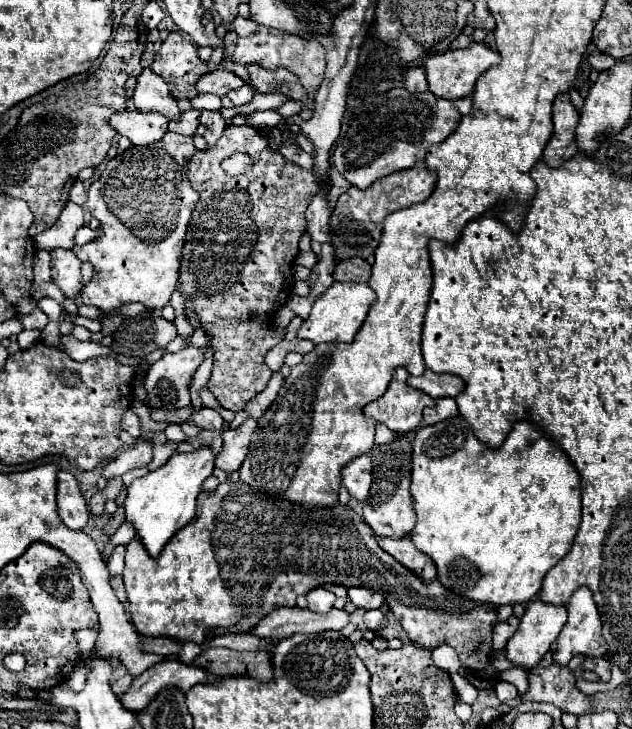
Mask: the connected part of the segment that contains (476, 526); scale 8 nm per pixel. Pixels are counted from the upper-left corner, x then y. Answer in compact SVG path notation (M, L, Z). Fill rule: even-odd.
M461 415L429 425L429 427L421 427L413 439L413 467L411 469L413 469L411 471L411 495L415 497L415 513L417 513L417 525L411 531L411 539L419 551L427 553L433 559L433 563L437 565L437 579L447 589L463 597L469 597L473 601L493 603L493 607L525 603L539 593L547 571L569 553L573 545L573 537L581 521L581 489L579 489L579 475L577 475L579 471L575 471L573 461L561 453L559 445L555 441L549 441L549 437L541 429L535 429L535 425L521 423L521 421L515 423L513 429L509 431L509 437L495 449L479 441L471 425Z

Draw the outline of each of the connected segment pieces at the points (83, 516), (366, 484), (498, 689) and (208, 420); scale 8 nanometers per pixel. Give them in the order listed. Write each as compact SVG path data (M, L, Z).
M59 471L57 475L57 509L69 529L81 531L89 521L87 501L71 471Z
M361 455L343 467L343 471L341 471L343 485L347 487L347 491L353 499L359 499L359 501L367 499L367 493L371 489L371 481L373 481L371 473L373 473L373 465L367 455Z
M497 681L497 685L495 685L495 693L497 693L497 697L499 697L501 703L505 703L505 701L517 697L517 689L515 689L515 685L505 683L505 681Z
M199 409L189 417L189 423L197 425L199 429L209 429L209 431L219 431L223 425L221 415L215 409Z

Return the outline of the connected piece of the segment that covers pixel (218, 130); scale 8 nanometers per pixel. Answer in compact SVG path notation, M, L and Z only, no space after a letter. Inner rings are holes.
M201 111L201 123L205 123L209 127L209 135L203 135L205 141L209 143L209 147L215 145L215 141L221 137L227 121L223 119L221 111Z

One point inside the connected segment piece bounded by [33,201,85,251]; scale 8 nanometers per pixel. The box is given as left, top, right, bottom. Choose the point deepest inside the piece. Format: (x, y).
(61, 234)

